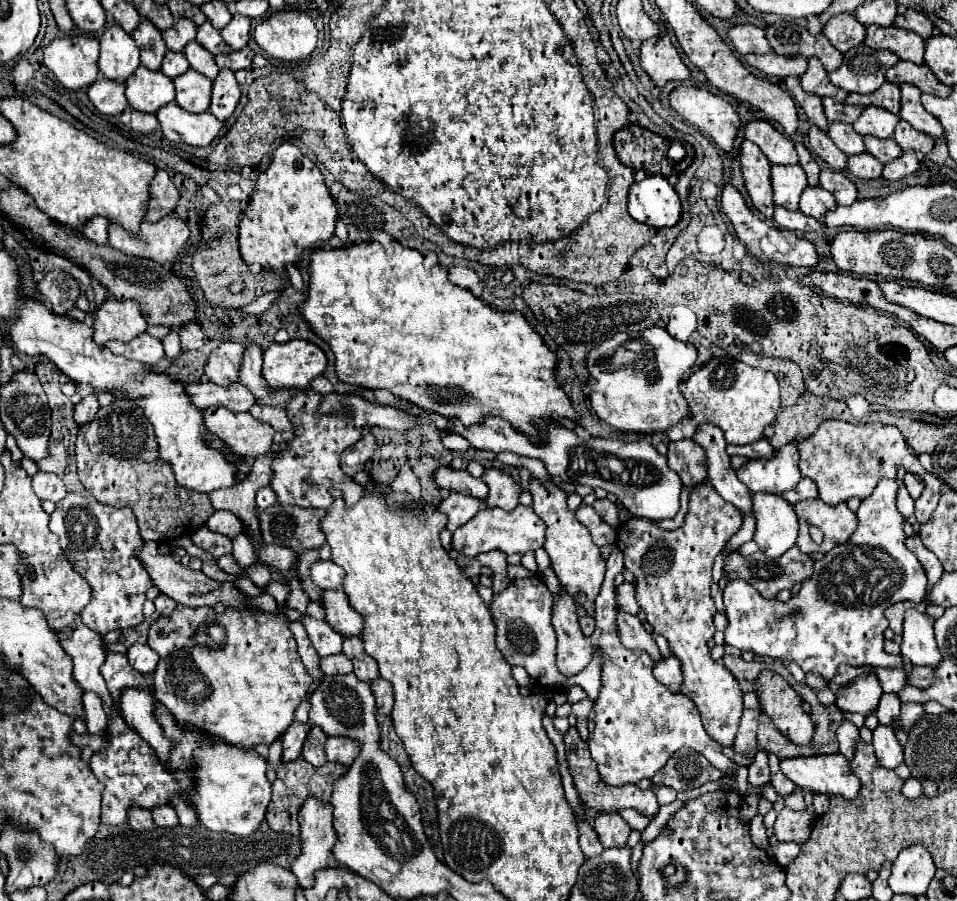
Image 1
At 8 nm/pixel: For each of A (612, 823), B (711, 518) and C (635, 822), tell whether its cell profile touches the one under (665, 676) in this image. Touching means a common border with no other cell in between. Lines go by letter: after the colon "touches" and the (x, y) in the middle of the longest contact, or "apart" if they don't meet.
A: apart
B: touches (680, 669)
C: apart

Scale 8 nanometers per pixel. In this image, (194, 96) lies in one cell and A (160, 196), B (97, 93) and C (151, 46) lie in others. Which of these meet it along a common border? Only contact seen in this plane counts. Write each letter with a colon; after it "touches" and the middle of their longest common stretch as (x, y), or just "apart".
A: apart
B: apart
C: apart

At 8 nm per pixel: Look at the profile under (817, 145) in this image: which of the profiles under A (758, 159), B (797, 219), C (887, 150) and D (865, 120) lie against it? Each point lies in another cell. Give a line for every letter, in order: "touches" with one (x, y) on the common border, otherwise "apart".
A: apart
B: apart
C: apart
D: apart

